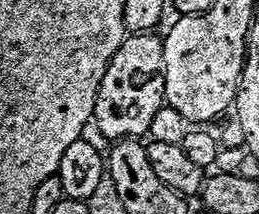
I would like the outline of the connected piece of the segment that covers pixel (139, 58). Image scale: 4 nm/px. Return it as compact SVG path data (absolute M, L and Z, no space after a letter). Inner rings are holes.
M135 32L115 51L95 94L94 127L108 141L141 138L151 127L152 119L161 109L165 91L165 51L163 38L153 32Z

